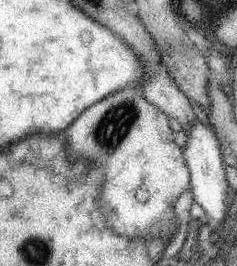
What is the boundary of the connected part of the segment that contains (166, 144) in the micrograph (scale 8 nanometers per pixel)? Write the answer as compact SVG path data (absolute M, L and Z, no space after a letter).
M128 86L93 103L88 111L84 110L64 131L70 159L84 158L104 163L104 215L108 215L108 223L112 223L120 235L129 238L173 237L178 229L179 222L172 205L182 191L191 187L191 171L185 162L183 151L172 139L174 133L168 125L168 118L164 111L144 97L141 88Z

